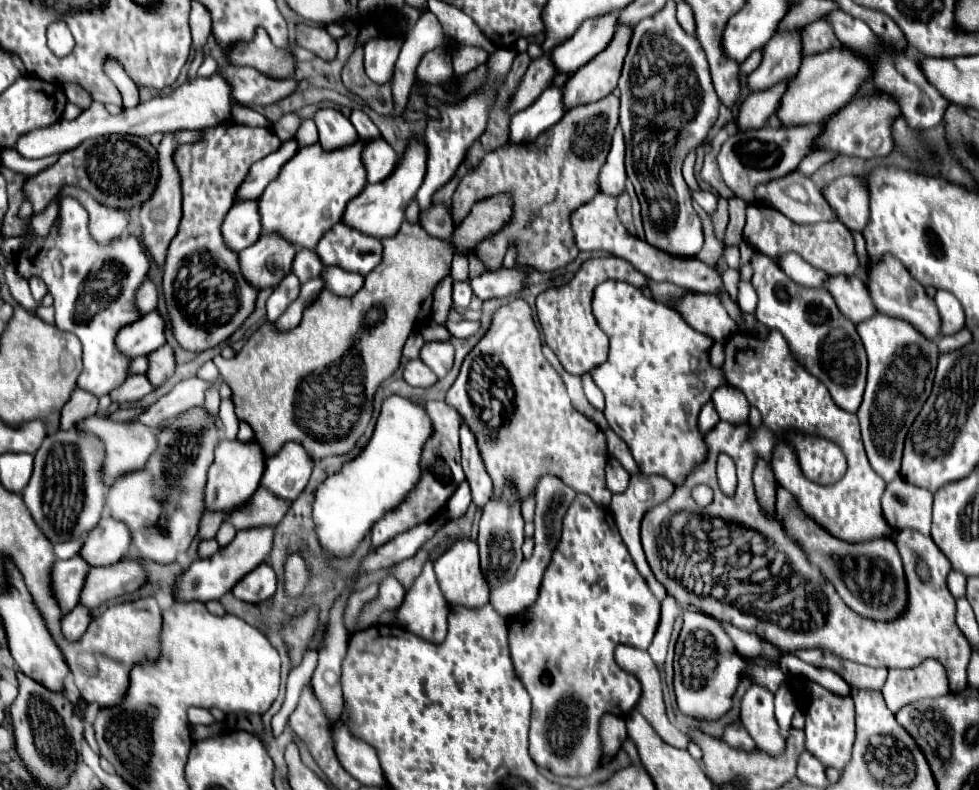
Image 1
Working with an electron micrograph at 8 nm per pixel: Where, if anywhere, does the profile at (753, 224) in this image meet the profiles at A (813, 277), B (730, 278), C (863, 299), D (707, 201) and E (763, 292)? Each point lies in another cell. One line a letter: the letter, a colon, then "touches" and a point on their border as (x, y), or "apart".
A: touches (804, 261)
B: apart
C: touches (844, 274)
D: apart
E: touches (765, 254)

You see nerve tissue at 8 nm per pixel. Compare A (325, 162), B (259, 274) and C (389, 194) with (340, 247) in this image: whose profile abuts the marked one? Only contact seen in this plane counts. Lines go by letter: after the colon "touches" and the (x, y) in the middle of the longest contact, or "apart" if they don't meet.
A: touches (325, 233)
B: apart
C: touches (359, 231)

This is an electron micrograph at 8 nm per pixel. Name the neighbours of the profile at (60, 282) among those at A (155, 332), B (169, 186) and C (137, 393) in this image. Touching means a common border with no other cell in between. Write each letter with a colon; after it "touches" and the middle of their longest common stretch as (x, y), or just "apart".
A: touches (117, 335)
B: touches (143, 246)
C: touches (119, 385)

